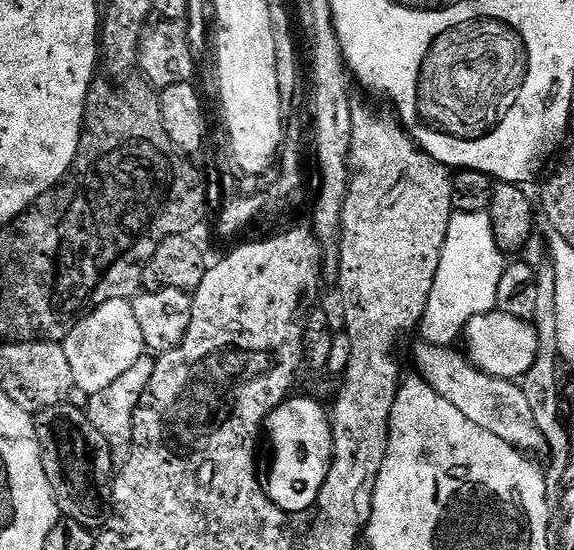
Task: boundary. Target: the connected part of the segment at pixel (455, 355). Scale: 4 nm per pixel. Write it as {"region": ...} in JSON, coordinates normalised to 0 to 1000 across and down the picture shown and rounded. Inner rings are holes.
{"region":[[[728,620],[721,631],[721,660],[728,665],[726,680],[774,729],[794,736],[822,773],[871,795],[871,802],[885,802],[885,809],[901,820],[923,827],[948,824],[951,802],[941,785],[929,756],[920,727],[913,724],[908,702],[897,691],[857,685],[826,665],[803,636],[789,629],[768,631],[740,620]]]}

